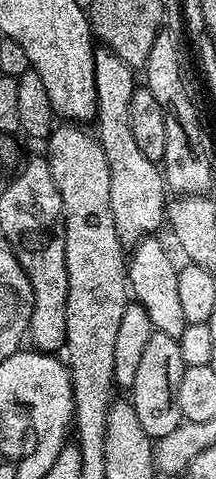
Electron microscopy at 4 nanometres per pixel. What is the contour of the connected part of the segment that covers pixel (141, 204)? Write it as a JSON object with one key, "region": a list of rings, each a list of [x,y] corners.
{"region":[[[105,50],[94,53],[94,69],[96,70],[96,135],[100,146],[104,150],[104,158],[108,158],[108,174],[112,182],[112,222],[116,222],[116,234],[123,246],[135,246],[146,237],[153,237],[157,228],[166,220],[166,206],[168,203],[168,189],[164,173],[157,163],[144,158],[144,150],[140,150],[136,137],[132,135],[132,94],[136,87],[135,69],[130,68],[123,60],[116,58],[116,54]]]}

